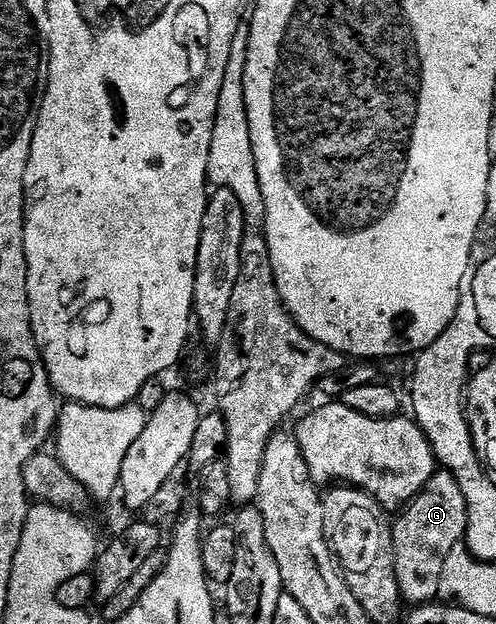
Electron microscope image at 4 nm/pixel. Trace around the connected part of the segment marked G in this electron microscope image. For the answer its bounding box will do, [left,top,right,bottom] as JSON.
[392,471,467,606]

